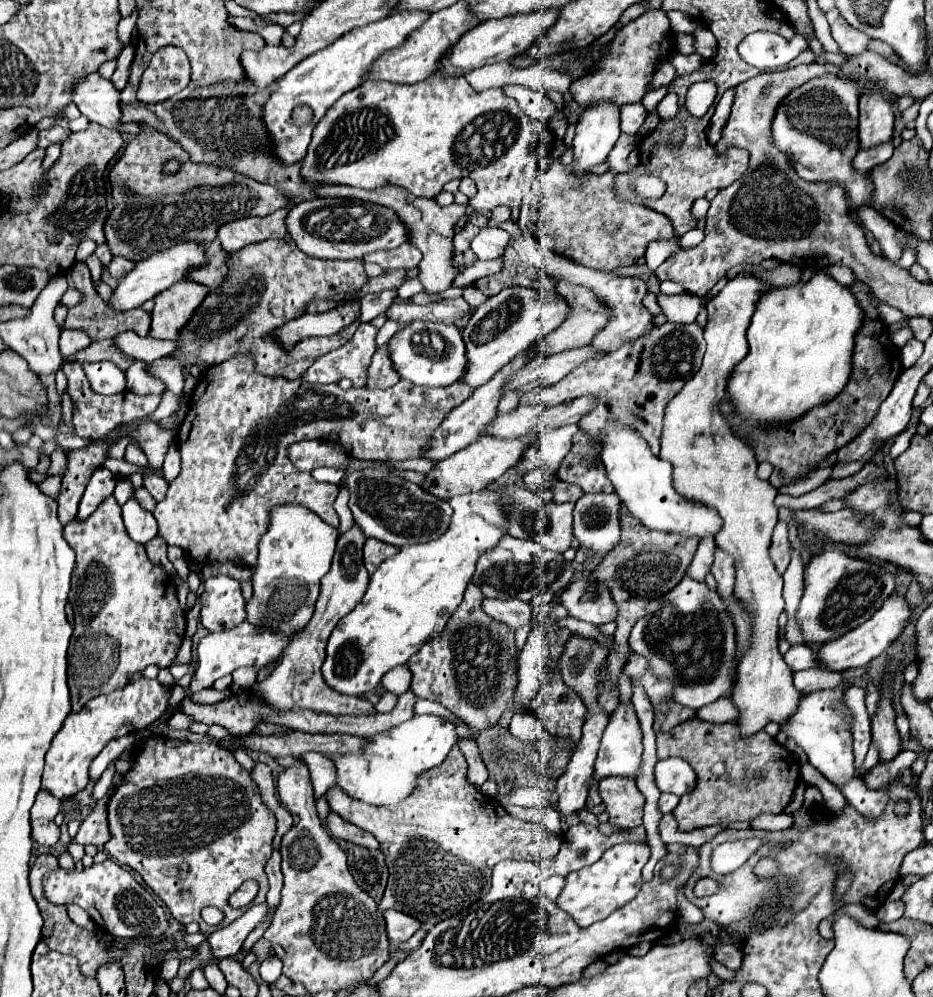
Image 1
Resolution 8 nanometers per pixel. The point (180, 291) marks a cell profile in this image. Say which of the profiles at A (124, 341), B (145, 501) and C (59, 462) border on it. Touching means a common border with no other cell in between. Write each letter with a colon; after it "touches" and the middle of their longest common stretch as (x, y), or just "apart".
A: touches (159, 338)
B: apart
C: apart

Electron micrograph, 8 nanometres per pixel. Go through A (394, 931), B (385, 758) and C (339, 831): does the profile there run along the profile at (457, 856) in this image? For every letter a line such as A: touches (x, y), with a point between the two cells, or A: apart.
A: touches (405, 914)
B: touches (399, 800)
C: touches (358, 826)

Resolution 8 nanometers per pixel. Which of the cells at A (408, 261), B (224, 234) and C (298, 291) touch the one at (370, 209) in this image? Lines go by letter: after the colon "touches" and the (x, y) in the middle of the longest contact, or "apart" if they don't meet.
A: touches (385, 249)
B: touches (284, 223)
C: touches (321, 258)

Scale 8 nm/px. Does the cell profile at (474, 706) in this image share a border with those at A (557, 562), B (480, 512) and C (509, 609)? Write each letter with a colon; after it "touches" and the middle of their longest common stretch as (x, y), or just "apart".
A: touches (479, 588)
B: touches (444, 625)
C: touches (495, 618)

